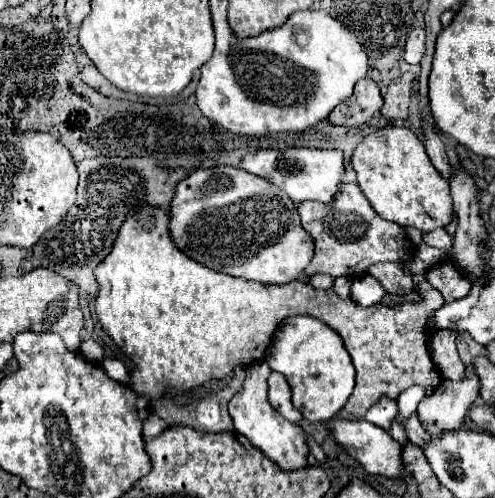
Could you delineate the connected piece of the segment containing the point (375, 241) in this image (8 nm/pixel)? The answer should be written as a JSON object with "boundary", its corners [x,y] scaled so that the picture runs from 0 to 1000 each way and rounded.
{"boundary":[[[683,369],[683,386],[679,386],[679,394],[675,394],[675,402],[667,410],[622,402],[622,406],[606,406],[598,414],[598,422],[606,426],[610,458],[634,478],[634,518],[614,538],[618,554],[634,554],[642,546],[667,550],[671,558],[683,558],[683,554],[735,554],[743,546],[743,538],[752,530],[760,530],[760,526],[820,526],[840,506],[840,494],[820,474],[820,466],[804,450],[768,438],[747,418],[743,402],[735,398],[735,390],[727,386],[727,378],[719,369]]]}

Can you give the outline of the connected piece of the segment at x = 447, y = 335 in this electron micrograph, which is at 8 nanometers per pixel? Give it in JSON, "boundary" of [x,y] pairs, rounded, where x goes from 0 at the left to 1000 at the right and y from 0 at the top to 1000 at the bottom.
{"boundary":[[[885,663],[875,669],[865,691],[873,703],[873,727],[885,747],[905,763],[937,763],[941,735],[933,731],[923,697],[923,667],[913,663]]]}

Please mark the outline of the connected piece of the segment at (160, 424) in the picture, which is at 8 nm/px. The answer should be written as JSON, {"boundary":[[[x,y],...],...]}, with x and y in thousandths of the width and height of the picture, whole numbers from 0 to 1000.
{"boundary":[[[303,831],[303,839],[295,839],[291,843],[291,859],[287,859],[287,871],[291,876],[299,876],[299,880],[307,880],[307,876],[319,876],[327,863],[335,863],[335,847],[323,839],[323,835],[315,835],[315,831]]]}

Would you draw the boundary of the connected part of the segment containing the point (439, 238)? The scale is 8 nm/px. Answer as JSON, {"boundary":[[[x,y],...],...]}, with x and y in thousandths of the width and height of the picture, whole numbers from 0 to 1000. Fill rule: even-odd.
{"boundary":[[[885,458],[885,462],[861,466],[861,470],[853,470],[853,482],[857,482],[857,490],[865,490],[873,498],[889,498],[897,506],[909,502],[909,474],[905,474],[901,458]]]}

